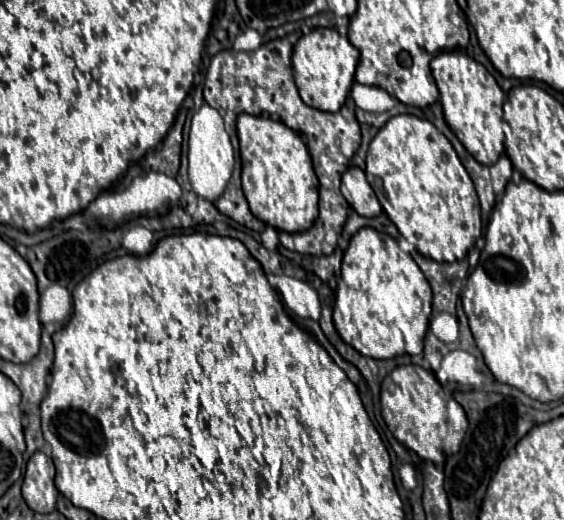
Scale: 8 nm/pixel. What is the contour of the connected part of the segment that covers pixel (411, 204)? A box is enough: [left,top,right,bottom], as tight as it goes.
[366,114,482,262]

